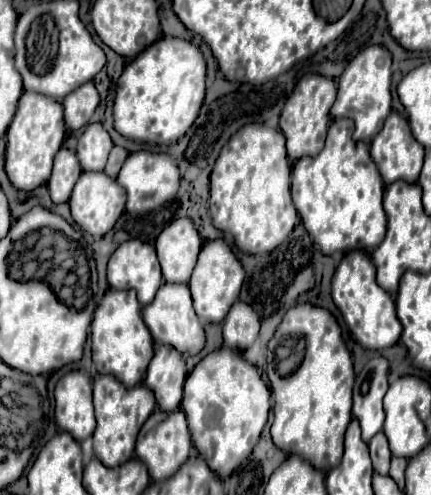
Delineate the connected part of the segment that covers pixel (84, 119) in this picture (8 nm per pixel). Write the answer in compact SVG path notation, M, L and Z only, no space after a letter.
M85 83L63 99L65 109L65 125L69 131L81 129L89 123L91 115L99 105L99 93L93 83Z

